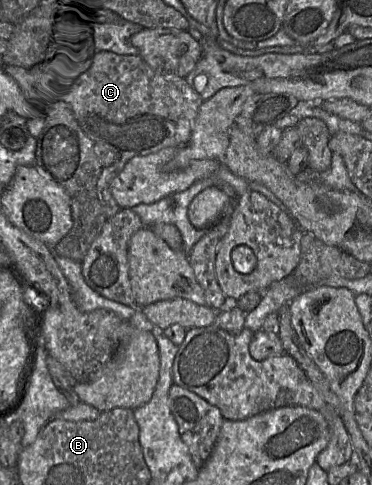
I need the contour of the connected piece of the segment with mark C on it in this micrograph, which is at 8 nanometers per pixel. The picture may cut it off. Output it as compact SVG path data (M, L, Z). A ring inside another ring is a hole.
M94 51L89 52L86 58L86 64L84 67L75 75L70 83L60 92L61 96L70 107L75 119L80 125L84 133L91 138L94 142L103 142L111 147L116 153L116 159L112 165L103 168L102 173L97 181L97 196L98 200L103 207L106 217L111 218L120 211L120 206L113 198L110 191L111 181L122 171L125 164L136 156L145 156L151 153L155 153L161 149L167 147L182 147L187 144L191 138L193 125L197 116L199 107L201 106L203 99L198 93L187 83L185 78L181 78L172 74L164 74L155 72L142 58L140 55L119 55L110 51Z

